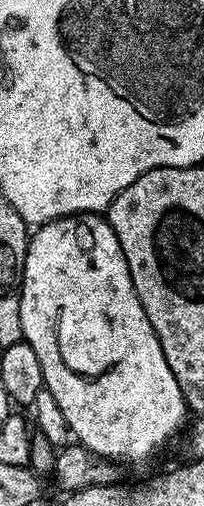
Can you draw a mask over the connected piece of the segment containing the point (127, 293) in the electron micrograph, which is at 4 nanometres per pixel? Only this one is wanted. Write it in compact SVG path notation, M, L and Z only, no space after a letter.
M69 214L67 218L56 218L52 222L45 222L43 226L35 227L28 239L28 255L24 277L20 279L18 287L18 297L22 308L24 341L30 344L30 348L34 348L38 364L42 364L44 385L54 396L54 400L58 400L58 408L62 408L62 416L66 416L66 424L72 429L73 439L79 445L117 464L144 462L155 450L162 449L180 429L180 433L185 429L186 403L178 388L178 380L174 380L174 372L170 372L170 364L166 364L166 356L162 356L162 344L158 344L158 336L154 328L150 328L150 320L146 320L146 312L130 280L130 268L126 264L122 244L118 244L118 236L107 217L100 214Z

